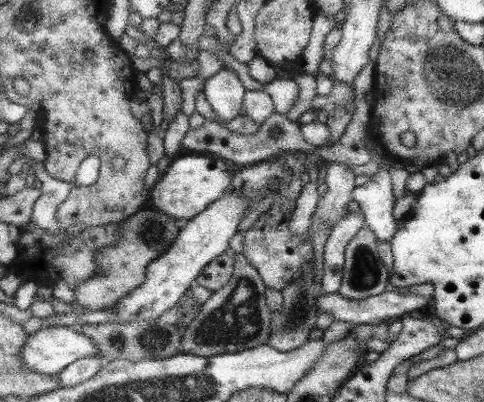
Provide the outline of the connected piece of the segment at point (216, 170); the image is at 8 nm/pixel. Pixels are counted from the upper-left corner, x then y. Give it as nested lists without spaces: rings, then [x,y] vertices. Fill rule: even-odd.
[[[193,155],[171,161],[168,171],[157,179],[151,187],[150,206],[179,222],[187,222],[196,214],[202,213],[211,202],[218,201],[230,184],[230,168],[222,160]]]

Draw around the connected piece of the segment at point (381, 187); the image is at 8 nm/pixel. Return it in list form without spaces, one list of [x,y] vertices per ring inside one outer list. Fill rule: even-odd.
[[[384,162],[379,166],[376,175],[352,191],[352,200],[358,202],[365,216],[366,226],[370,227],[380,240],[387,242],[391,242],[397,231],[397,220],[392,215],[395,200],[390,167],[389,162]]]

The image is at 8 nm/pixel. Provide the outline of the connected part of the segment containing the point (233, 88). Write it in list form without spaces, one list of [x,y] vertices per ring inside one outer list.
[[[224,68],[212,76],[203,89],[205,100],[217,114],[220,124],[238,116],[246,92],[238,74]]]

